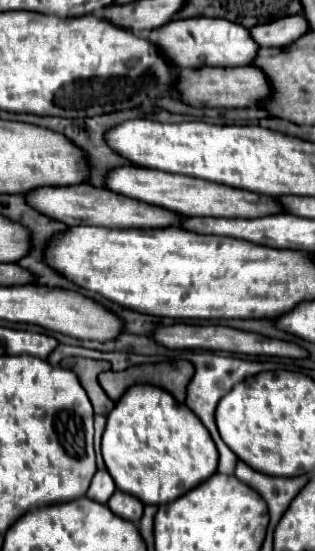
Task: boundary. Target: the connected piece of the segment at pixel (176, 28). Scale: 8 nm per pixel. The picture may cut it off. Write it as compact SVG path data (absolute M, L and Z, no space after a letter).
M187 18L173 20L165 30L155 32L153 42L165 46L165 54L181 68L203 68L203 66L249 66L259 54L259 44L251 38L251 32L237 22L223 18Z

